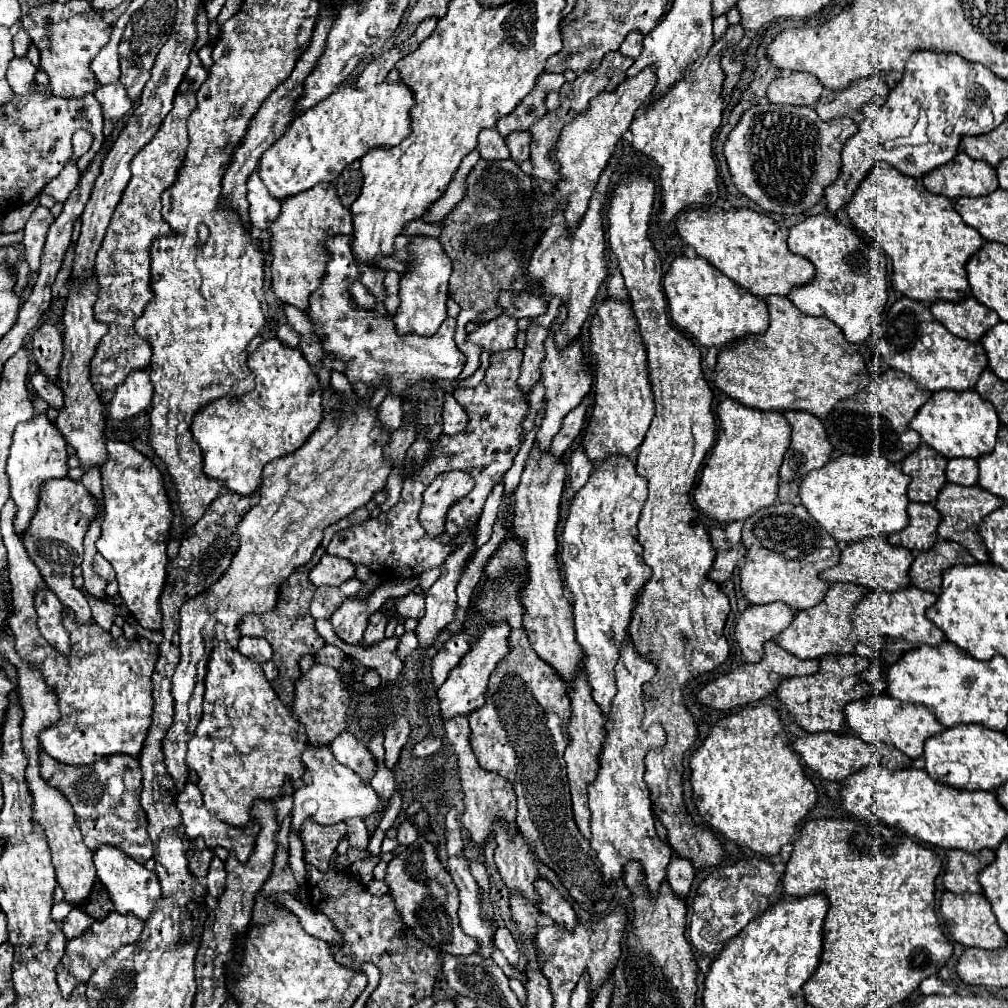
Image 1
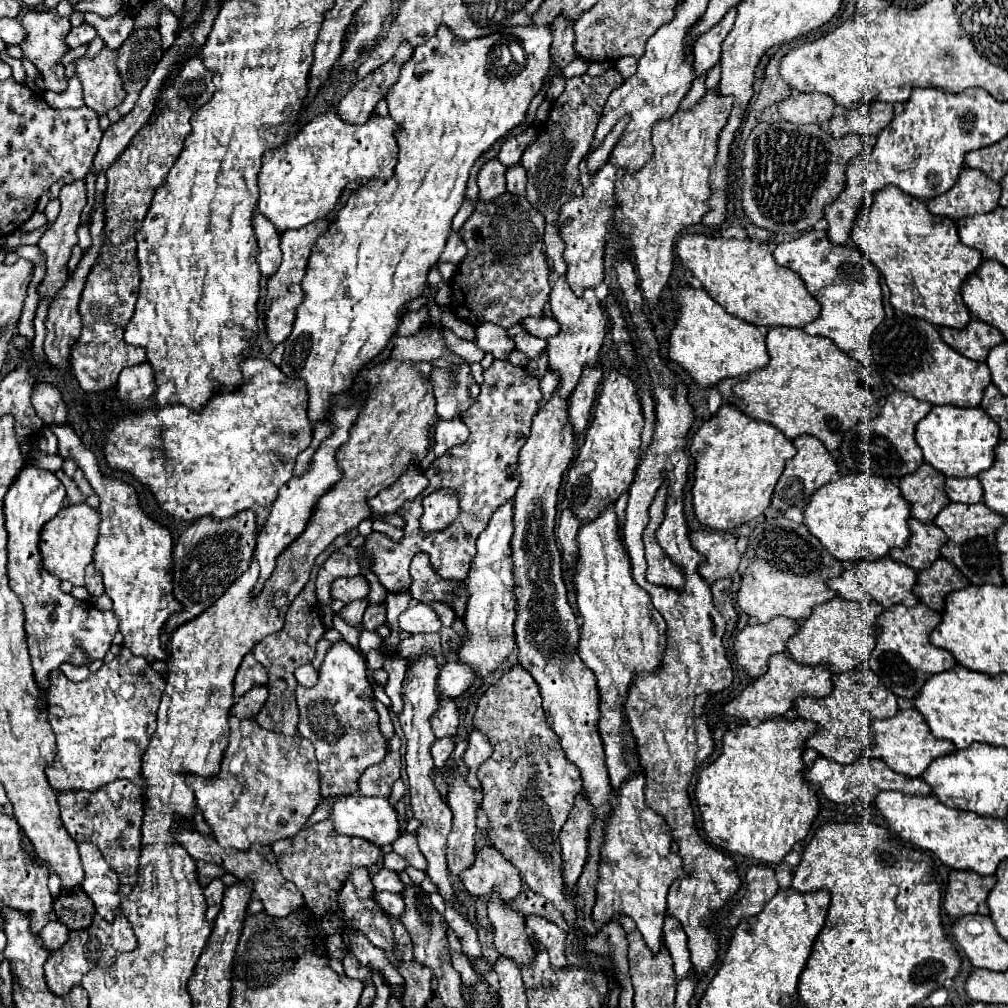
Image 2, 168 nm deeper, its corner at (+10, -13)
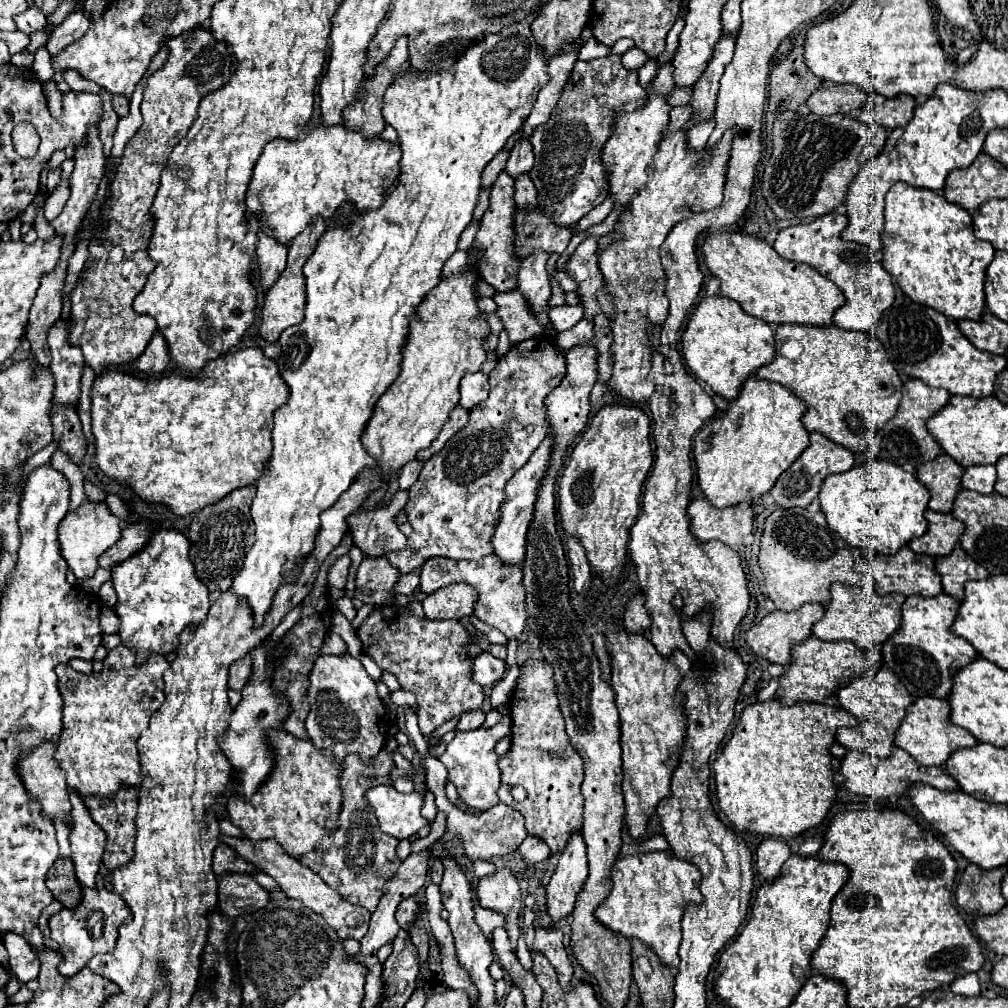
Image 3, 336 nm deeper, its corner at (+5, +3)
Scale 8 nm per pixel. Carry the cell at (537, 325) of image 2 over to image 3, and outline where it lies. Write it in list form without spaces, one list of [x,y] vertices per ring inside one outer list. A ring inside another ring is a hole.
[[[558,306],[558,308],[550,308],[548,310],[550,322],[554,324],[554,328],[558,332],[572,328],[574,324],[578,324],[584,318],[584,308],[582,306]]]

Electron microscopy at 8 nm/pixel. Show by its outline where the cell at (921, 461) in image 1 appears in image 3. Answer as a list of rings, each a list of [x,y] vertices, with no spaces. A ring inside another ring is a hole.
[[[940,454],[936,460],[922,464],[918,470],[918,480],[930,490],[930,510],[950,512],[956,494],[960,492],[964,468],[956,464],[948,454]]]

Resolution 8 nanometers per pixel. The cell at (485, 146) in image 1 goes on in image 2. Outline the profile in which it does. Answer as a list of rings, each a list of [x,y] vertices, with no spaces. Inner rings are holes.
[[[497,158],[483,164],[483,168],[477,174],[479,184],[479,196],[483,200],[493,200],[495,196],[505,192],[505,166],[499,164]]]

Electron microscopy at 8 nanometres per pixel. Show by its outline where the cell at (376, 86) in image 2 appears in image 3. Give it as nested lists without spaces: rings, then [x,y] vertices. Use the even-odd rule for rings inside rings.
[[[404,36],[396,42],[396,46],[392,48],[390,56],[386,56],[386,60],[382,64],[376,66],[376,74],[372,80],[366,78],[366,86],[364,90],[360,92],[360,100],[356,104],[352,104],[352,108],[346,108],[344,110],[344,126],[352,132],[360,132],[364,138],[376,138],[380,136],[380,132],[384,130],[386,126],[386,120],[382,116],[382,106],[384,106],[384,94],[386,90],[390,88],[390,84],[394,82],[396,74],[400,72],[406,72],[408,70],[408,64],[410,64],[410,58],[408,58],[408,40],[404,40]]]

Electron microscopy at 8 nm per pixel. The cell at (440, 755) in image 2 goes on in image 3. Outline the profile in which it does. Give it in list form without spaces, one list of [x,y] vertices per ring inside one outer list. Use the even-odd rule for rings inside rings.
[[[472,710],[472,712],[466,712],[464,716],[460,716],[460,722],[458,722],[458,728],[456,730],[476,730],[482,726],[486,718],[486,712],[484,710]]]

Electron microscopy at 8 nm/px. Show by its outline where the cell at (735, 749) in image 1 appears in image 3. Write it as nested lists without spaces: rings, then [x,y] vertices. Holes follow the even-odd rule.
[[[772,698],[772,700],[756,702],[756,704],[750,704],[748,708],[744,708],[744,712],[742,712],[742,716],[740,716],[740,720],[738,720],[734,732],[732,732],[732,738],[728,740],[728,744],[722,750],[722,754],[714,762],[716,796],[718,796],[720,810],[728,818],[728,822],[736,830],[750,830],[750,832],[756,832],[756,834],[768,834],[768,836],[776,836],[776,838],[794,838],[794,836],[810,830],[812,826],[818,826],[826,818],[826,814],[830,812],[832,800],[836,798],[836,786],[834,786],[834,774],[832,774],[832,754],[830,754],[828,748],[836,742],[836,730],[842,728],[842,726],[854,728],[854,726],[858,726],[858,720],[848,710],[838,708],[838,706],[824,706],[824,704],[794,704],[794,706],[784,706],[778,698]]]

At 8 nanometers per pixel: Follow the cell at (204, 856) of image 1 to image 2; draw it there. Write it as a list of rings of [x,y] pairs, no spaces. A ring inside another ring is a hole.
[[[199,862],[199,866],[197,866],[197,880],[203,886],[203,884],[209,884],[213,878],[219,878],[223,872],[225,872],[225,868],[219,866],[219,864]]]

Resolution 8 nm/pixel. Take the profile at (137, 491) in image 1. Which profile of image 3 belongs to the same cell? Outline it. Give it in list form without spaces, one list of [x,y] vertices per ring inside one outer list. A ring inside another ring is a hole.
[[[158,528],[152,536],[152,542],[140,554],[112,568],[112,582],[118,594],[118,604],[114,606],[120,618],[118,636],[122,638],[122,644],[126,648],[134,650],[138,658],[142,658],[142,660],[136,660],[136,664],[142,664],[144,658],[148,658],[150,654],[166,656],[174,652],[178,648],[180,632],[184,628],[194,628],[206,620],[206,614],[210,610],[210,592],[208,592],[208,586],[202,580],[198,580],[194,564],[190,562],[188,550],[190,550],[190,542],[182,534],[178,534],[176,530]]]

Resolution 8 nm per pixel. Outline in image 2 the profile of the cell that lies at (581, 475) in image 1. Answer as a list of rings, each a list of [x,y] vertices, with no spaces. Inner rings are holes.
[[[565,508],[561,512],[559,518],[559,526],[557,526],[557,540],[563,546],[563,550],[567,550],[571,556],[575,556],[575,532],[579,528],[579,520],[573,514],[571,508]]]

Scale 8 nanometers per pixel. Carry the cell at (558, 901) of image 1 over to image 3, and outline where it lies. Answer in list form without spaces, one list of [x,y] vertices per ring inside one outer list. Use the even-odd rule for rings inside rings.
[[[536,928],[536,938],[532,942],[532,948],[550,960],[550,964],[558,974],[558,982],[562,990],[568,992],[572,982],[572,964],[568,960],[568,954],[562,942],[562,932],[556,928]]]

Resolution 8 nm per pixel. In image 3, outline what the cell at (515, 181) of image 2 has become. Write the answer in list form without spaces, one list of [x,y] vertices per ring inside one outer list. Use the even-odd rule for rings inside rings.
[[[520,176],[520,180],[516,180],[516,204],[520,208],[524,208],[526,212],[532,212],[538,208],[538,200],[536,200],[536,188],[530,180],[530,176]]]

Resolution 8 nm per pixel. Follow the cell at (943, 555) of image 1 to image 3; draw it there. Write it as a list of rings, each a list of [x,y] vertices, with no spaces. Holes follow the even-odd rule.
[[[956,546],[950,556],[936,558],[936,570],[942,576],[944,592],[956,600],[964,598],[964,584],[970,578],[980,580],[986,576],[986,572],[960,546]]]

